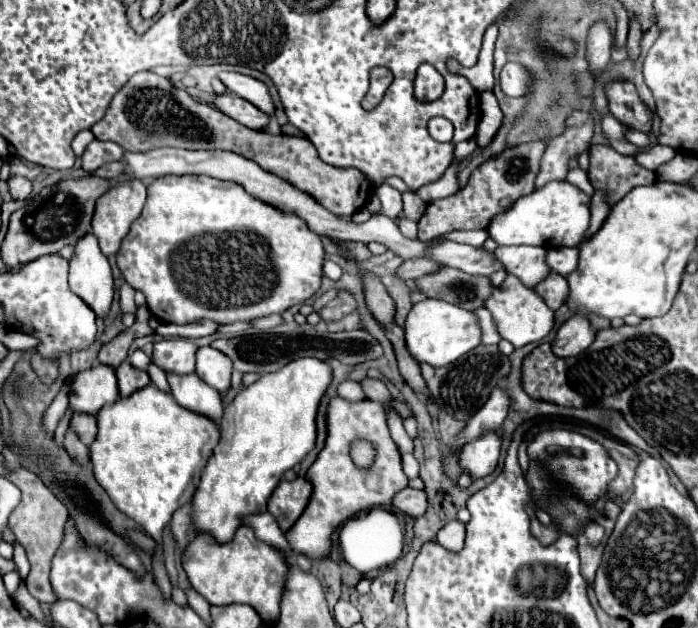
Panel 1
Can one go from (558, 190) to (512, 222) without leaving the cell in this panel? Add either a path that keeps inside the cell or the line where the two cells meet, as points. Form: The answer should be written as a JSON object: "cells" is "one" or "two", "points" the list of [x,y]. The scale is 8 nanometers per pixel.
{"cells":"one","points":[[535,205]]}

